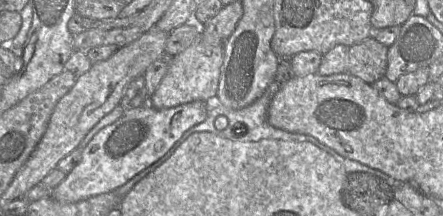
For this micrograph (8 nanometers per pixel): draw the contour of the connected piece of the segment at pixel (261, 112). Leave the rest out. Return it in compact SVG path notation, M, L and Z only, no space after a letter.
M272 81L272 83L269 85L269 87L264 91L264 93L260 97L258 97L250 105L241 109L232 109L232 108L226 107L222 105L216 97L213 97L207 100L206 101L208 106L207 118L203 122L193 126L188 131L186 131L179 141L180 142L184 141L189 135L196 132L212 132L224 138L240 140L240 141L259 141L261 139L280 139L280 140L286 140L286 141L301 141L301 142L306 141L306 142L313 143L314 145L318 146L319 148L331 154L338 162L340 162L344 166L348 174L356 171L371 173L386 180L388 184L390 184L392 187L395 186L395 182L399 182L394 180L391 176L389 176L388 174L386 174L381 170L372 168L370 166L364 165L355 160L351 160L347 157L344 157L343 155L339 154L337 151L325 145L324 143L320 142L318 139L316 139L311 135L293 133L270 125L267 121L267 111L274 95L279 90L282 84L283 83Z

